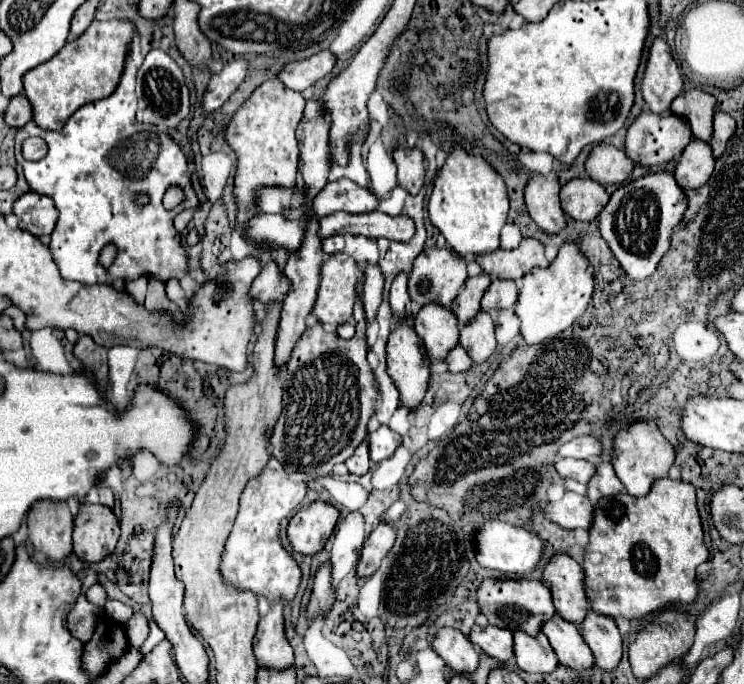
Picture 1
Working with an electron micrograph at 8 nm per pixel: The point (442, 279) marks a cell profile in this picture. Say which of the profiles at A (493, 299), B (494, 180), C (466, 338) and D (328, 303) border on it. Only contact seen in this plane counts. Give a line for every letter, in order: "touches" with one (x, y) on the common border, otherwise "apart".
A: apart
B: touches (453, 253)
C: apart
D: apart

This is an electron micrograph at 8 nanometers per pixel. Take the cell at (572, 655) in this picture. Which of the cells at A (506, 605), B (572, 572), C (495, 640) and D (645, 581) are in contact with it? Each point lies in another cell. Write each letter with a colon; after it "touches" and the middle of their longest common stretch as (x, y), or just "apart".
A: touches (547, 621)
B: touches (566, 620)
C: apart
D: apart

